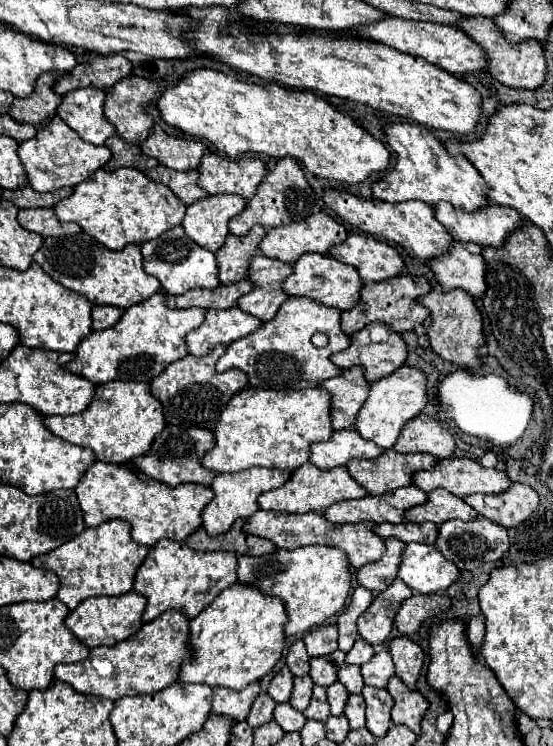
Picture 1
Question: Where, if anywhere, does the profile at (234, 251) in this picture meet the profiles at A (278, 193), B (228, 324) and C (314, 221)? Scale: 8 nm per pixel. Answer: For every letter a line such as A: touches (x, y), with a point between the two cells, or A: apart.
A: touches (248, 231)
B: apart
C: touches (261, 241)

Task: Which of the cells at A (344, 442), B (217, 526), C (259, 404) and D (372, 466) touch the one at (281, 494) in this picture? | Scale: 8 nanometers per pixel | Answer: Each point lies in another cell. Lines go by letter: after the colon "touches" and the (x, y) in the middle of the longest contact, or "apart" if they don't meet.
A: touches (325, 469)
B: touches (272, 489)
C: touches (301, 465)
D: touches (355, 480)

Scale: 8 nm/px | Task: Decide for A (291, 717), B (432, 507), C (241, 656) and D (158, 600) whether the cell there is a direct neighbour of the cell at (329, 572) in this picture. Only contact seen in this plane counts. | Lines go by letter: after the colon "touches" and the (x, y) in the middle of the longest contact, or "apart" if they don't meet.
A: apart
B: apart
C: touches (272, 596)
D: touches (236, 568)

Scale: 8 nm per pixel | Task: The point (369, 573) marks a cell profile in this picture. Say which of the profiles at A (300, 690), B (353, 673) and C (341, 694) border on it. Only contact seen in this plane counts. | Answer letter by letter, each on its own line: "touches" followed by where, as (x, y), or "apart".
A: apart
B: apart
C: apart

